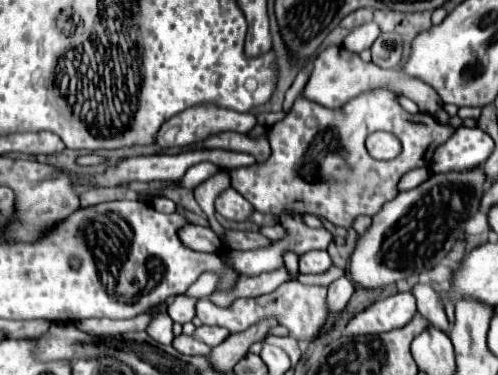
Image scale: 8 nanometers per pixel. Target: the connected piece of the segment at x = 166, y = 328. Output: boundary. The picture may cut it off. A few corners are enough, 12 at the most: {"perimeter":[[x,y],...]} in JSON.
{"perimeter":[[159,313],[147,327],[157,343],[171,345],[171,317]]}

